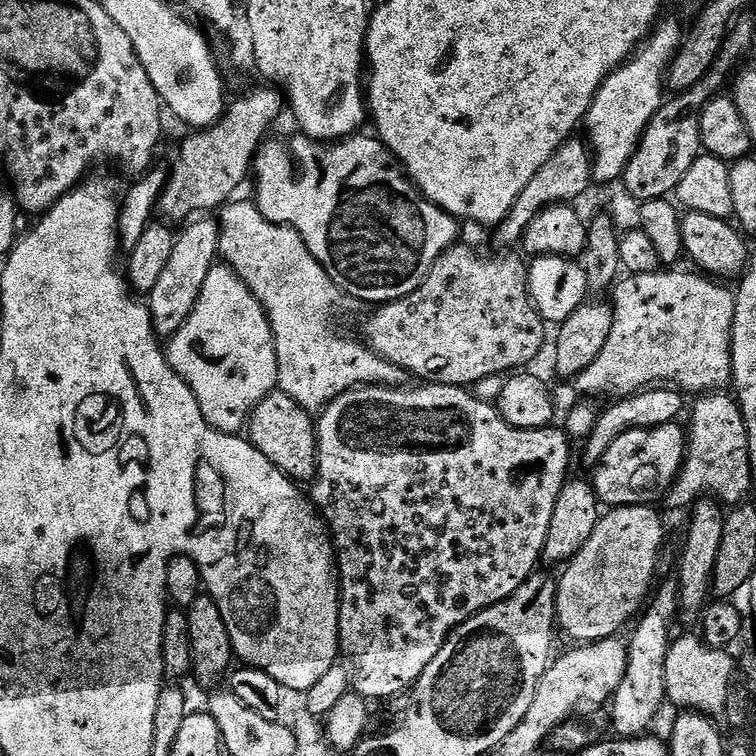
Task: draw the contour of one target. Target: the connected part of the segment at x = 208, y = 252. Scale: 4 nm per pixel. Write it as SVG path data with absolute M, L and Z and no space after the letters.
M196 218L185 223L179 230L173 242L173 250L166 268L159 275L151 292L147 293L146 303L152 313L152 327L156 330L157 337L170 338L186 322L196 305L196 299L204 282L206 274L217 263L220 251L220 225L215 219Z

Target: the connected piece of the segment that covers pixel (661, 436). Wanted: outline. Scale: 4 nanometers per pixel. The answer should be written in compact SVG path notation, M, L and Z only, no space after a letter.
M673 422L656 428L630 428L614 438L594 471L594 487L601 505L612 508L626 508L630 504L648 506L671 489L684 465L686 451L686 432L678 425Z

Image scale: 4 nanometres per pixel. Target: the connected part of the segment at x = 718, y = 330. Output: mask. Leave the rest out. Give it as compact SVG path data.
M676 270L631 273L616 282L611 293L613 296L610 296L610 334L598 358L577 376L576 383L580 391L592 396L623 398L650 385L664 383L683 391L704 394L723 389L724 384L731 381L735 293L699 273L672 271Z

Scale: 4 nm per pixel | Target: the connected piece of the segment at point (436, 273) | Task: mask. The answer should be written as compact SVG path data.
M463 242L453 244L433 262L428 273L424 276L423 282L416 290L402 298L379 305L373 312L376 313L365 322L364 333L362 333L368 347L373 348L379 356L391 361L392 364L397 364L398 367L404 369L405 373L412 375L413 372L414 375L421 376L419 379L424 382L435 382L445 386L451 386L451 384L475 386L482 378L490 378L523 369L544 348L546 321L538 314L535 304L532 303L532 296L528 292L528 268L526 264L523 264L516 256L479 256L470 245L463 244Z

